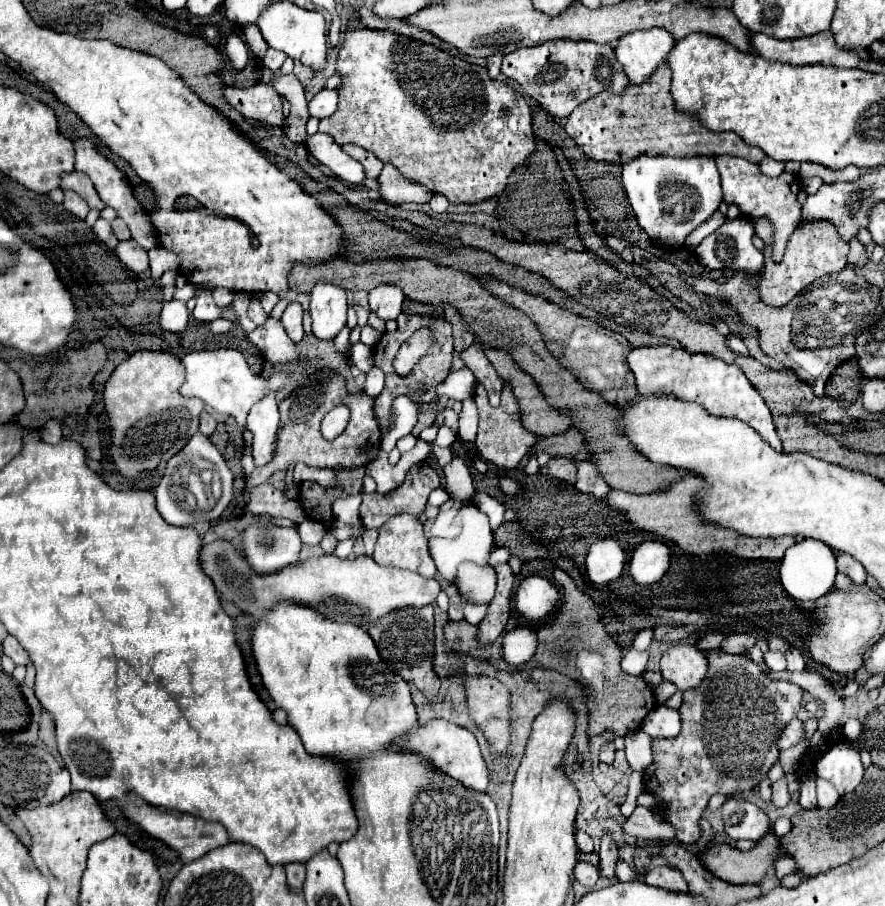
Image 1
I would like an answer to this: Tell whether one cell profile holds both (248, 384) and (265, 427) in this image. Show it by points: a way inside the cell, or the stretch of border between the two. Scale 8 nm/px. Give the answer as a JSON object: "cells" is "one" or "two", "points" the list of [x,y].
{"cells":"two","points":[[247,417],[249,411],[251,410],[251,407],[253,407],[255,403],[258,403],[260,401],[260,398],[263,398],[266,389]]}

